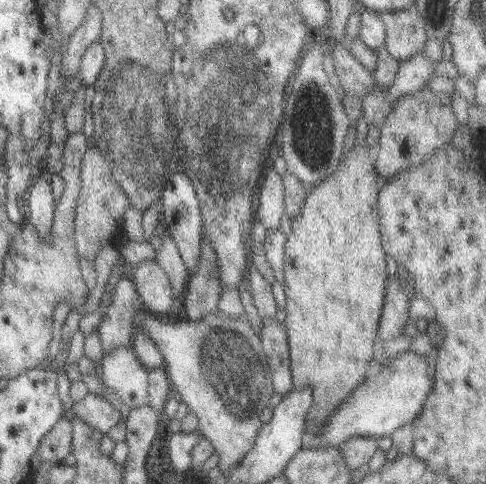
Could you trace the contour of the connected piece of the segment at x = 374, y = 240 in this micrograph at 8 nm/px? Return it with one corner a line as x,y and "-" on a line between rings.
359,144
347,152
342,153
337,163
337,169
333,173
327,175
325,179
321,179
317,185
307,189
303,205
299,209
299,215
295,219
291,219
291,230
286,235
285,244
283,246
283,262
282,262
282,288
285,294
285,322
284,329
286,333
286,344
288,345
288,356
290,361
290,372
292,377
292,390
299,390
309,386
312,395
312,402
305,418
304,446
312,446
317,440
319,429
327,421
327,418
339,407
339,404
352,392
357,384
360,384
365,378
365,370
368,363
376,358
376,331
380,310
383,302
383,294
385,293
385,256
383,252
380,236
379,236
379,219
377,219
377,194
379,187
379,175
377,169
373,167
373,161
367,155
368,145

